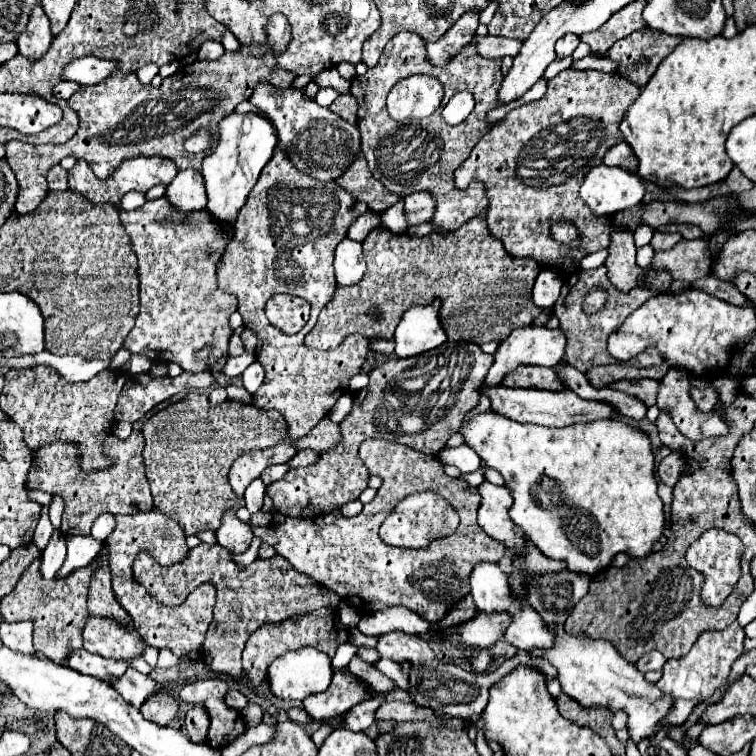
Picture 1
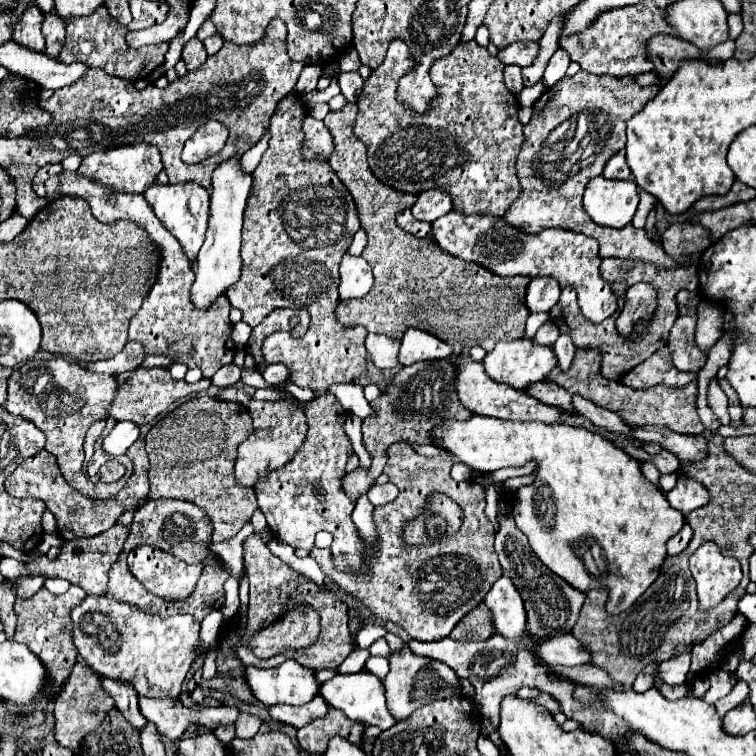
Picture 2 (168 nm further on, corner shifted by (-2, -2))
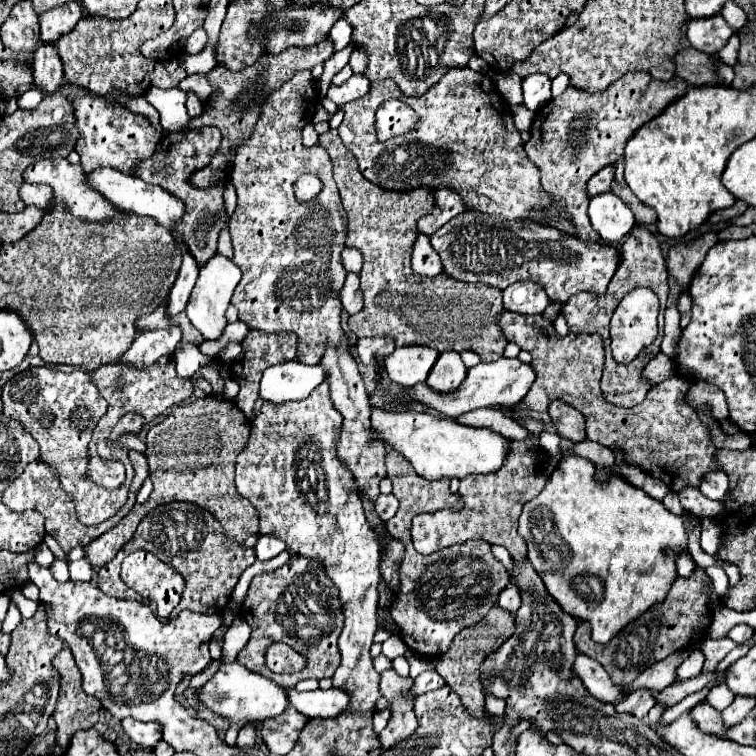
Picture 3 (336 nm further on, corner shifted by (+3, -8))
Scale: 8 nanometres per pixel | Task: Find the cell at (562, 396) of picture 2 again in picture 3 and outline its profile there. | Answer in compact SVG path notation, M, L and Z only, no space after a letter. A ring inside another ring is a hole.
M554 401L548 409L548 415L562 439L570 439L574 443L586 439L584 417L582 417L582 413L574 411L570 405L566 405L562 401Z

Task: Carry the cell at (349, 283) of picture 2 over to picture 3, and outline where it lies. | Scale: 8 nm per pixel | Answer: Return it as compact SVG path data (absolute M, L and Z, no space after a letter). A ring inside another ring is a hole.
M348 273L344 289L340 293L340 301L348 315L354 315L362 309L362 291L360 291L360 277L356 273Z

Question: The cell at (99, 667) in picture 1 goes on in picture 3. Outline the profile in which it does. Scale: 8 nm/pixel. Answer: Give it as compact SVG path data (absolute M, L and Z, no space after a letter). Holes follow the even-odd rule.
M124 719L122 727L128 733L128 737L134 743L142 745L144 749L154 749L158 745L158 741L162 739L162 727L158 727L154 723L140 723L136 719Z

